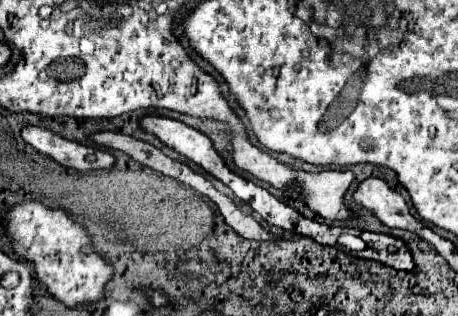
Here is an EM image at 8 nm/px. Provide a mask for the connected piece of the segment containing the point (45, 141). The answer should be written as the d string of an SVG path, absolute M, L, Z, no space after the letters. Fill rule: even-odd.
M27 126L27 128L21 130L21 136L39 154L49 156L57 164L61 164L65 168L79 170L79 172L109 168L115 162L113 154L107 152L107 150L99 150L99 148L93 148L93 146L83 146L83 144L77 144L77 142L65 140L65 138L45 130L45 128Z

